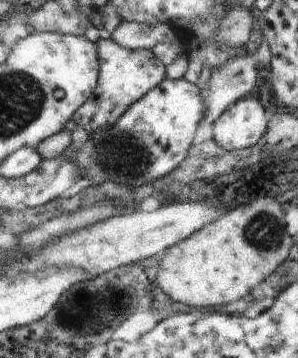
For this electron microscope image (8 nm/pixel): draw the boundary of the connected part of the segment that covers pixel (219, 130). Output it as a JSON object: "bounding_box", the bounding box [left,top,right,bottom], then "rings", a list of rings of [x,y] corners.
{"bounding_box":[212,95,267,150],"rings":[[[247,95],[222,111],[214,121],[212,138],[226,150],[249,148],[263,137],[267,124],[261,102]]]}

